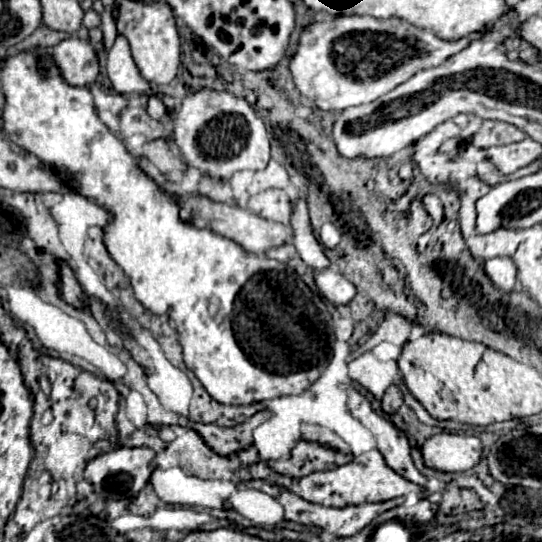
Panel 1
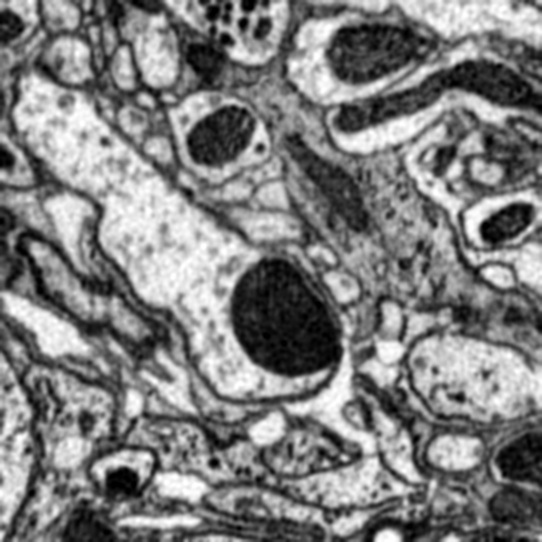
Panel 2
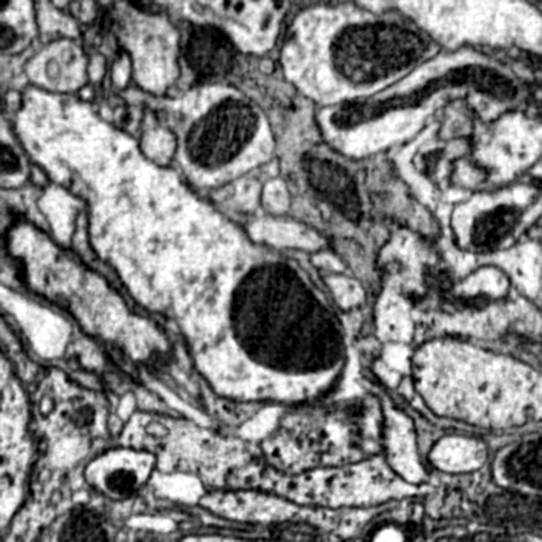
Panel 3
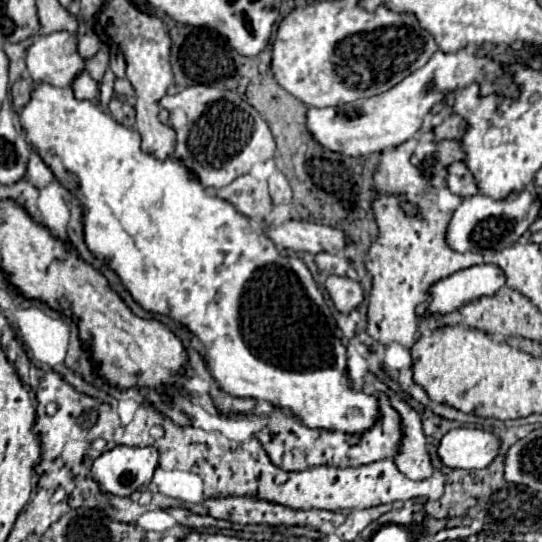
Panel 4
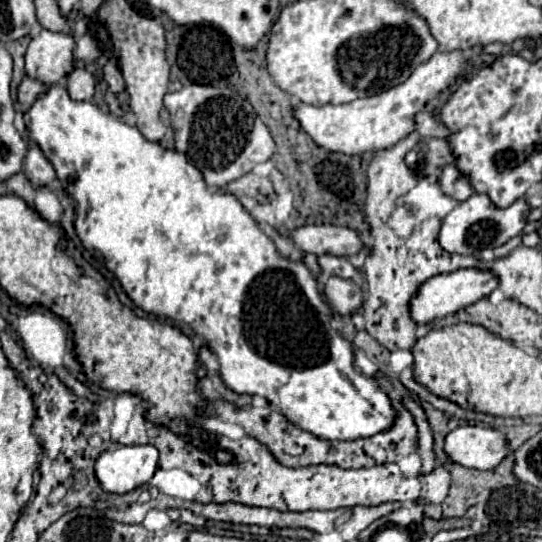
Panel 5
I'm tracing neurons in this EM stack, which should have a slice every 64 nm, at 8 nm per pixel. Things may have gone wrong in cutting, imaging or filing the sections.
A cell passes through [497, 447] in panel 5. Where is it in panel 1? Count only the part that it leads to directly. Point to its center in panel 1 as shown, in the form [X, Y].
[447, 452]

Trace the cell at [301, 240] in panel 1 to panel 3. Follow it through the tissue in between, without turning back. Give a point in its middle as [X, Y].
[329, 262]

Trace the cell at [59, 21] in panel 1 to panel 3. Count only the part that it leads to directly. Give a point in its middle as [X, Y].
[53, 24]

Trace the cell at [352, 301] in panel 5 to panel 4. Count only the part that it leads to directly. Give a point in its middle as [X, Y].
[347, 295]

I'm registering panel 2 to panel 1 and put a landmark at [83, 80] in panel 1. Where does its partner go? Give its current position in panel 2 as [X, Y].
[85, 80]

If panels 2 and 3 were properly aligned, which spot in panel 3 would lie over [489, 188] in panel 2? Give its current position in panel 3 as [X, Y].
[484, 185]

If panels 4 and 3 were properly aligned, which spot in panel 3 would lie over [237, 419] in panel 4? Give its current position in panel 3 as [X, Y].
[235, 419]

